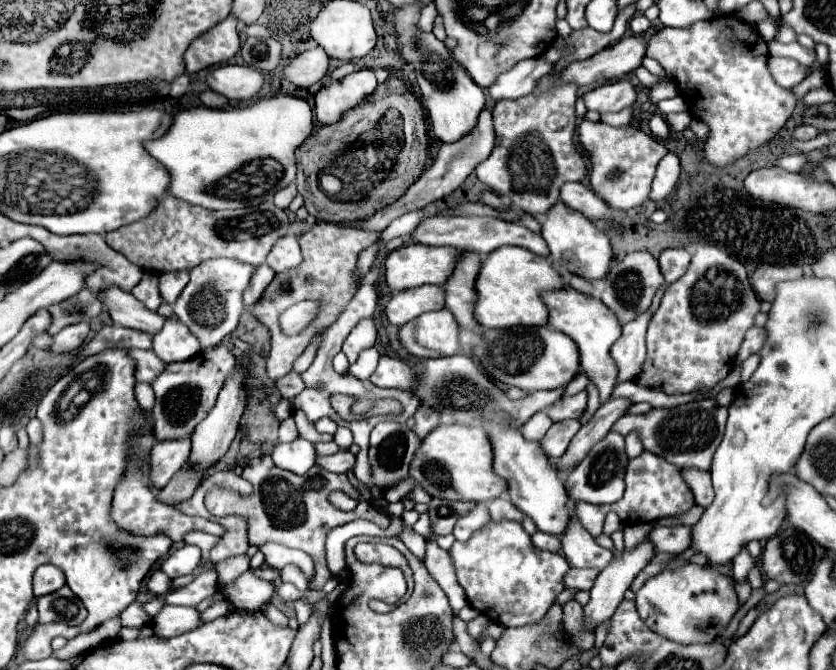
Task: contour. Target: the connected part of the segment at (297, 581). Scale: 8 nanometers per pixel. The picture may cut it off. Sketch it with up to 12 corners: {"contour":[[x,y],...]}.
{"contour":[[289,564],[281,570],[283,582],[307,590],[307,576]]}

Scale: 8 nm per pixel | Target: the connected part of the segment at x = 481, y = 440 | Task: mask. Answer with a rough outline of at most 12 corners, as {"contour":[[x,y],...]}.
{"contour":[[437,426],[409,476],[429,496],[507,492],[483,426]]}

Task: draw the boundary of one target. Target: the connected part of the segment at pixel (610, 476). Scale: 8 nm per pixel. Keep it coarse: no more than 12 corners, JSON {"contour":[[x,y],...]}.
{"contour":[[599,440],[567,476],[567,494],[613,504],[625,490],[625,440]]}

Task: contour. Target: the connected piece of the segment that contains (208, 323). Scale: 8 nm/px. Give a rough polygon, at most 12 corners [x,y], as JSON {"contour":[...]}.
{"contour":[[205,260],[173,304],[217,346],[237,328],[253,266]]}

